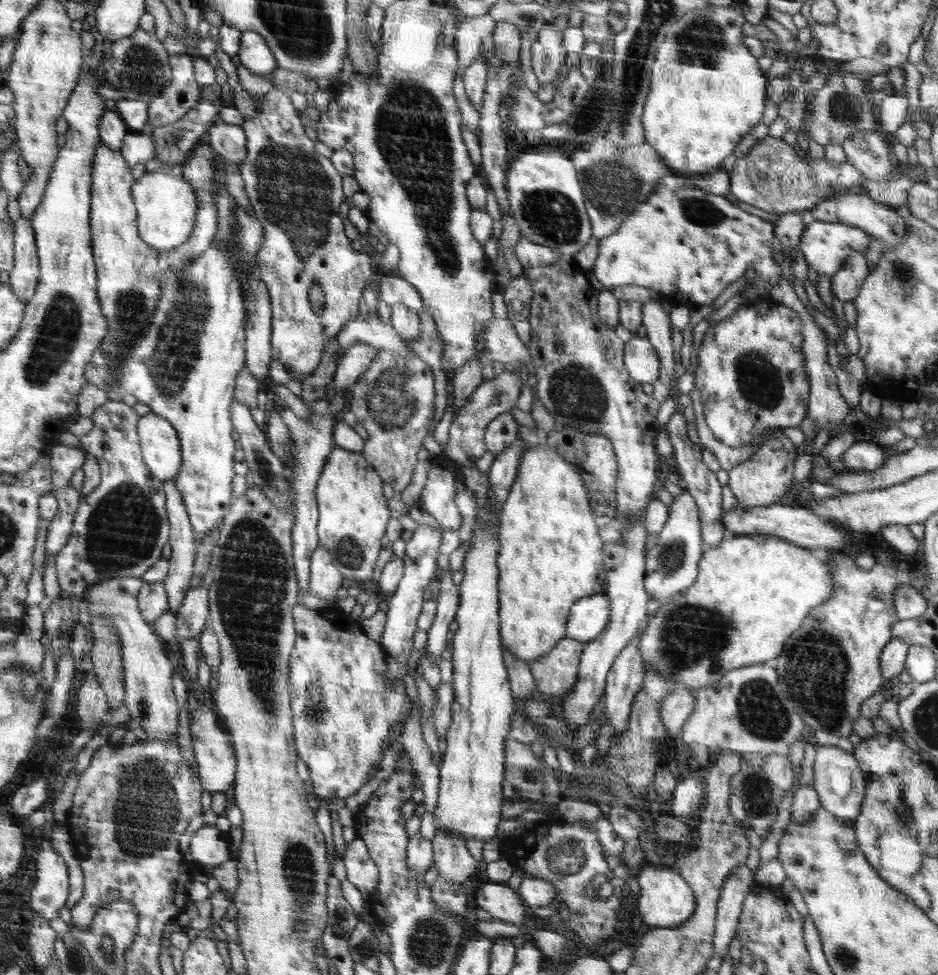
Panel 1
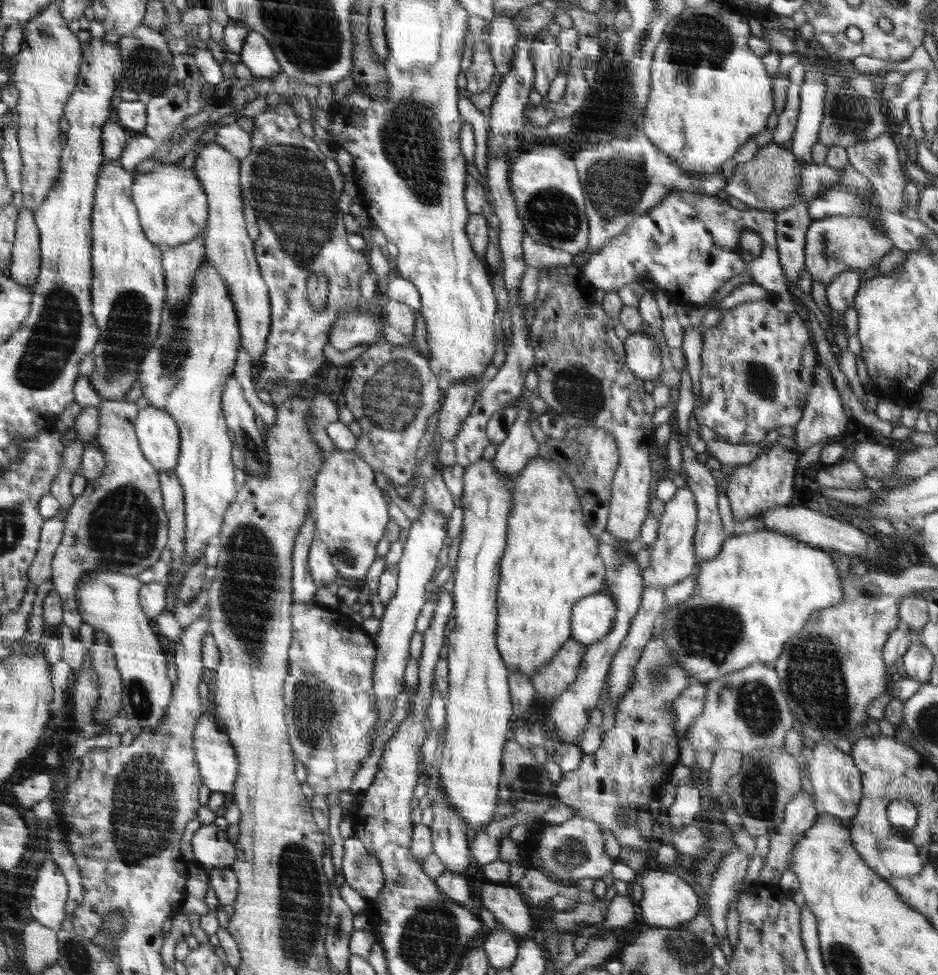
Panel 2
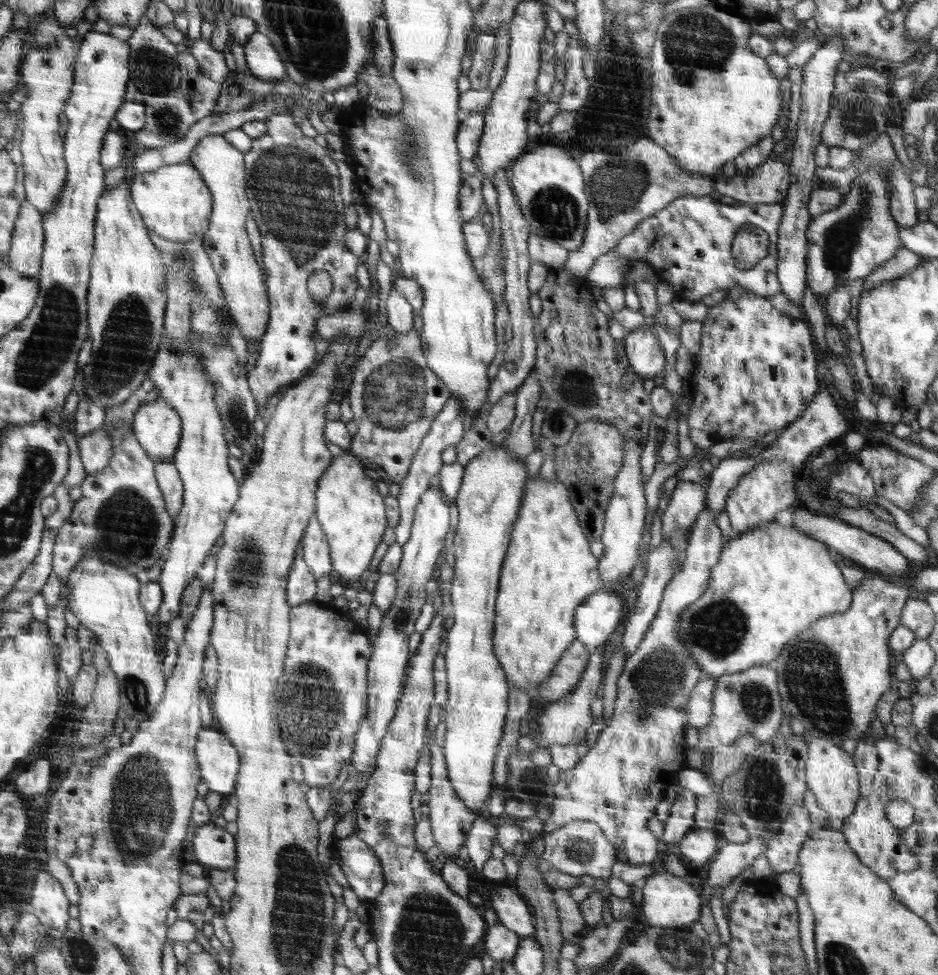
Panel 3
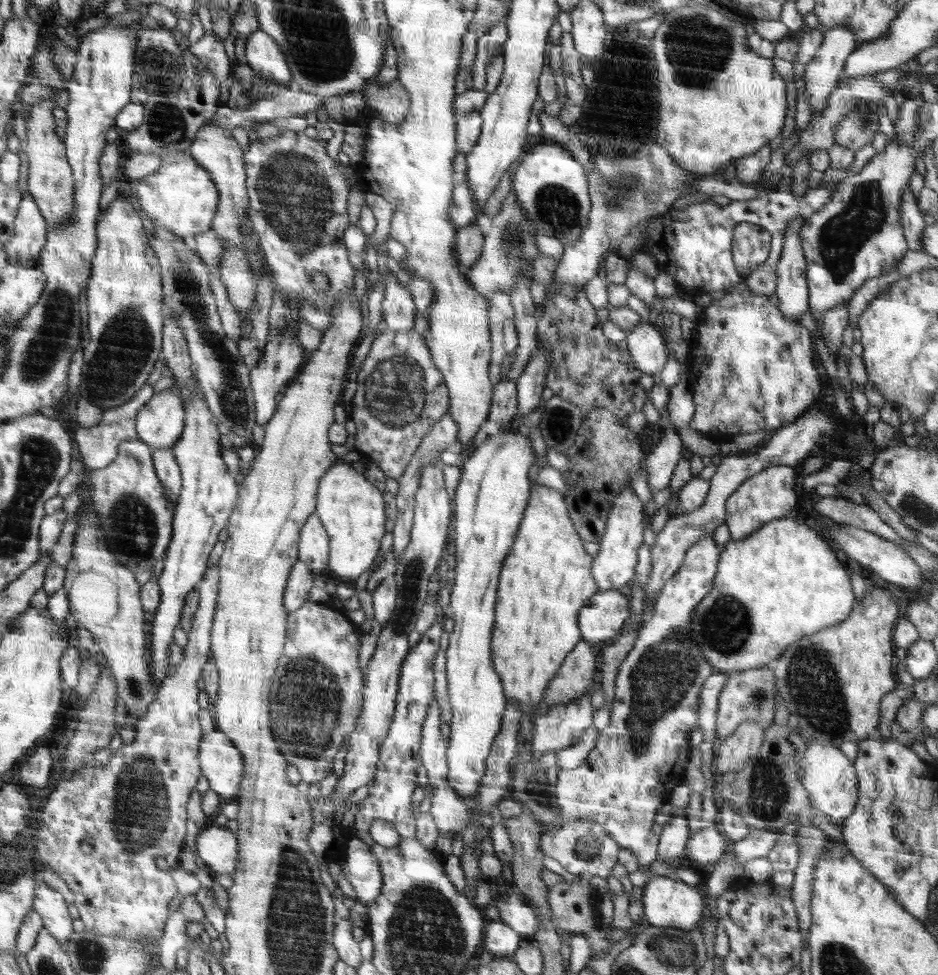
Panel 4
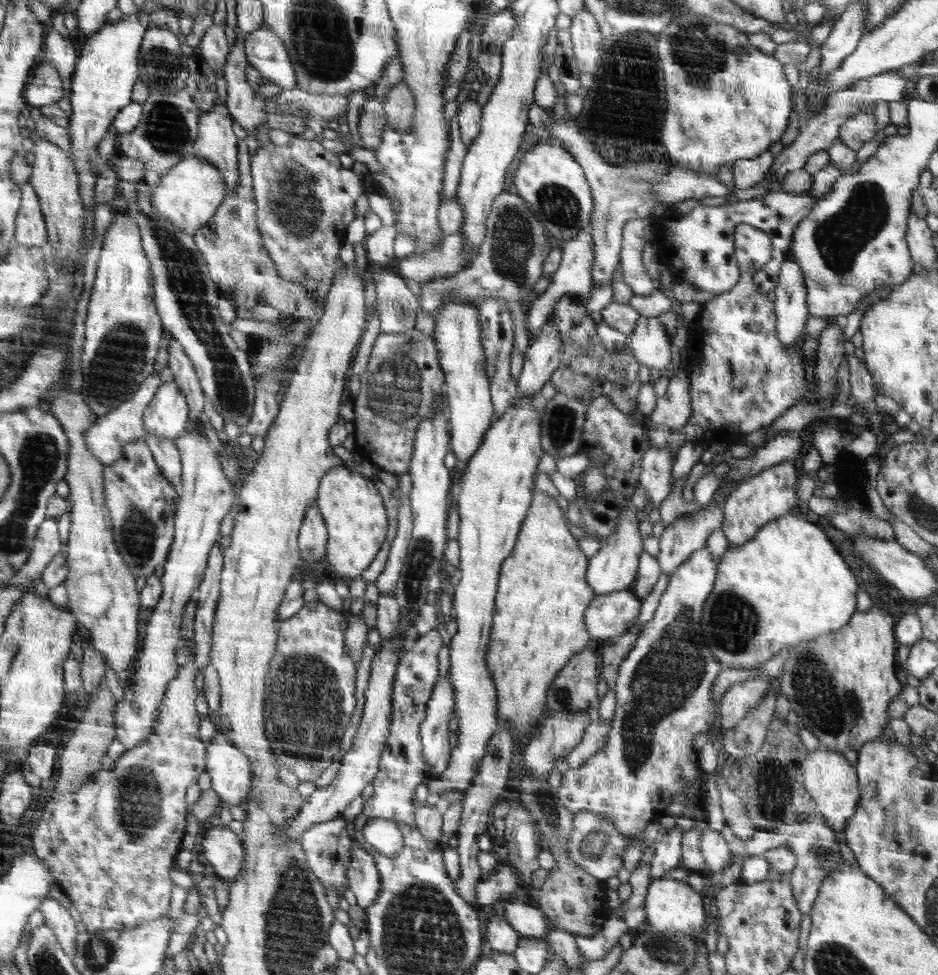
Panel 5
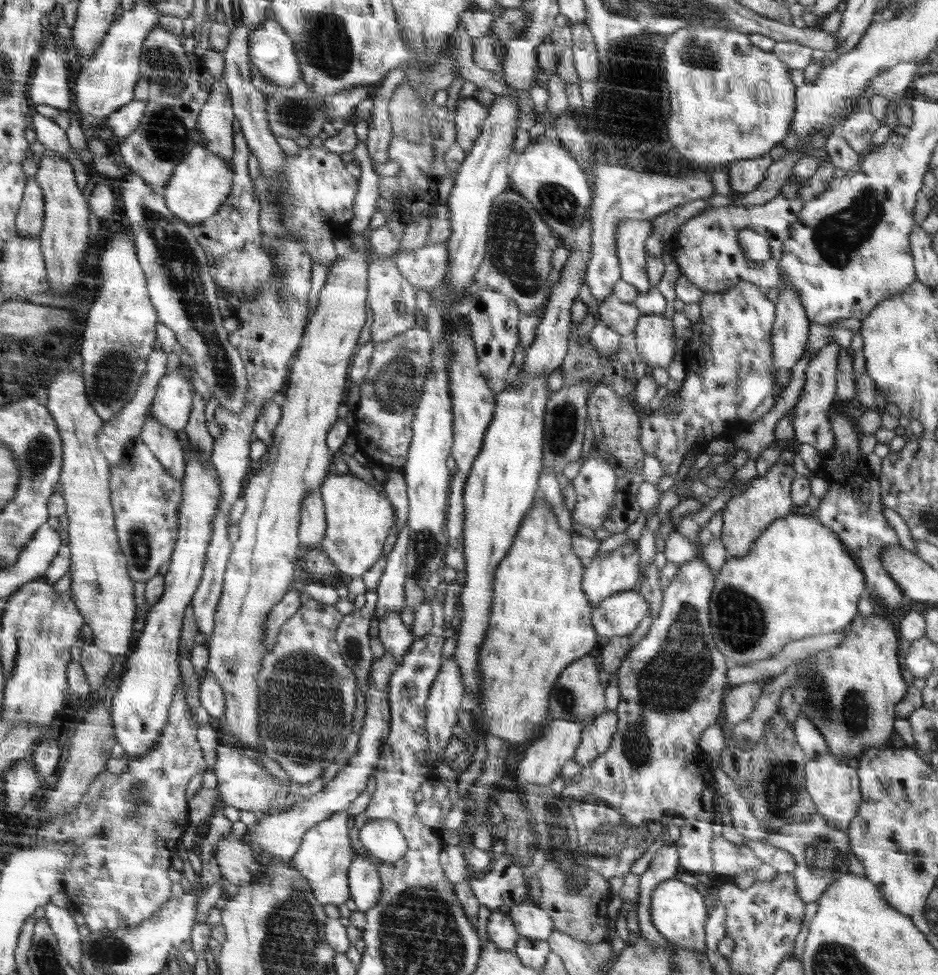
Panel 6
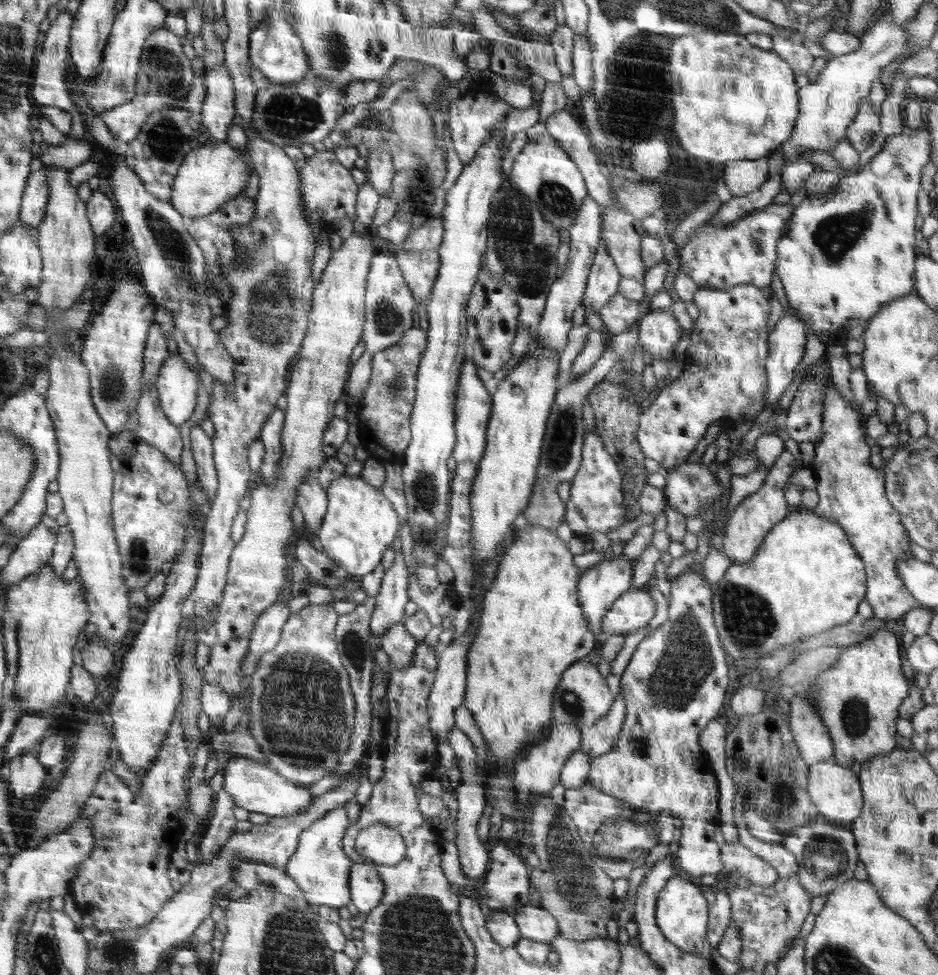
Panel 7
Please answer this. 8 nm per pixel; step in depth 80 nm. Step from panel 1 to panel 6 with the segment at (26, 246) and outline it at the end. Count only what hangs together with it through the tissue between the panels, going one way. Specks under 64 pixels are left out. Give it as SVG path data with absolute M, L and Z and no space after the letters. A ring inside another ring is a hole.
M32 177L28 180L25 200L17 219L19 234L39 238L45 224L45 196L39 182Z

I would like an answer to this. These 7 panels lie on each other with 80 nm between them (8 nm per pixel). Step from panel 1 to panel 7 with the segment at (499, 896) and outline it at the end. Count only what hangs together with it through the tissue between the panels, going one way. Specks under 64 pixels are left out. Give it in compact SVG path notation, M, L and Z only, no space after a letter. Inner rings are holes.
M525 905L515 910L512 916L521 938L548 944L559 934L556 918L541 907Z

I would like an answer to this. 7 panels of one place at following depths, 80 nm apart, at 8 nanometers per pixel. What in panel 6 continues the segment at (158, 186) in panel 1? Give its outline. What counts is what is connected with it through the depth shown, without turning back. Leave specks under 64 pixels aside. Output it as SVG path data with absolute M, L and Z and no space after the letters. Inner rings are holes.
M196 145L177 165L167 182L167 185L158 194L164 198L168 210L182 220L190 228L196 224L204 223L213 218L220 211L220 208L229 200L235 182L235 170L233 164L230 165L221 156L210 152L202 145Z

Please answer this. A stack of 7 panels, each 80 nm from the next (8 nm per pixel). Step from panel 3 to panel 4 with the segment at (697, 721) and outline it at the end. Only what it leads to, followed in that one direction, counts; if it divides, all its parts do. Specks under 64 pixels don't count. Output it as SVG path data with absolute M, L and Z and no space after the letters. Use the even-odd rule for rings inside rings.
M714 673L709 676L707 682L703 684L698 692L699 702L699 728L703 734L703 741L699 744L699 749L703 753L703 762L706 768L714 768L713 742L717 736L717 707L718 696L721 695L722 688L729 682L728 673Z

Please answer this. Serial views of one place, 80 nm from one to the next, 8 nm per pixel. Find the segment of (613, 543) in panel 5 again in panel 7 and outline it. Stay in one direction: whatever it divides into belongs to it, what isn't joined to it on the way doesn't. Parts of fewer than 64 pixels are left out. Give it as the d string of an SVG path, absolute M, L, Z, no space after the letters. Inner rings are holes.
M624 556L590 567L578 582L578 597L594 633L602 632L602 619L615 599L630 590L632 564Z

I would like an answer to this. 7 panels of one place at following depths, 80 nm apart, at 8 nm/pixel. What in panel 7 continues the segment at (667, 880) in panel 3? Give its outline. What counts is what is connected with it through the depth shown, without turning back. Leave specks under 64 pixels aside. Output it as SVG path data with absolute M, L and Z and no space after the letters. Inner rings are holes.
M683 875L674 876L665 884L665 889L657 899L657 925L666 938L686 953L710 958L712 948L706 940L706 922L708 922L708 906L699 886L686 882Z

